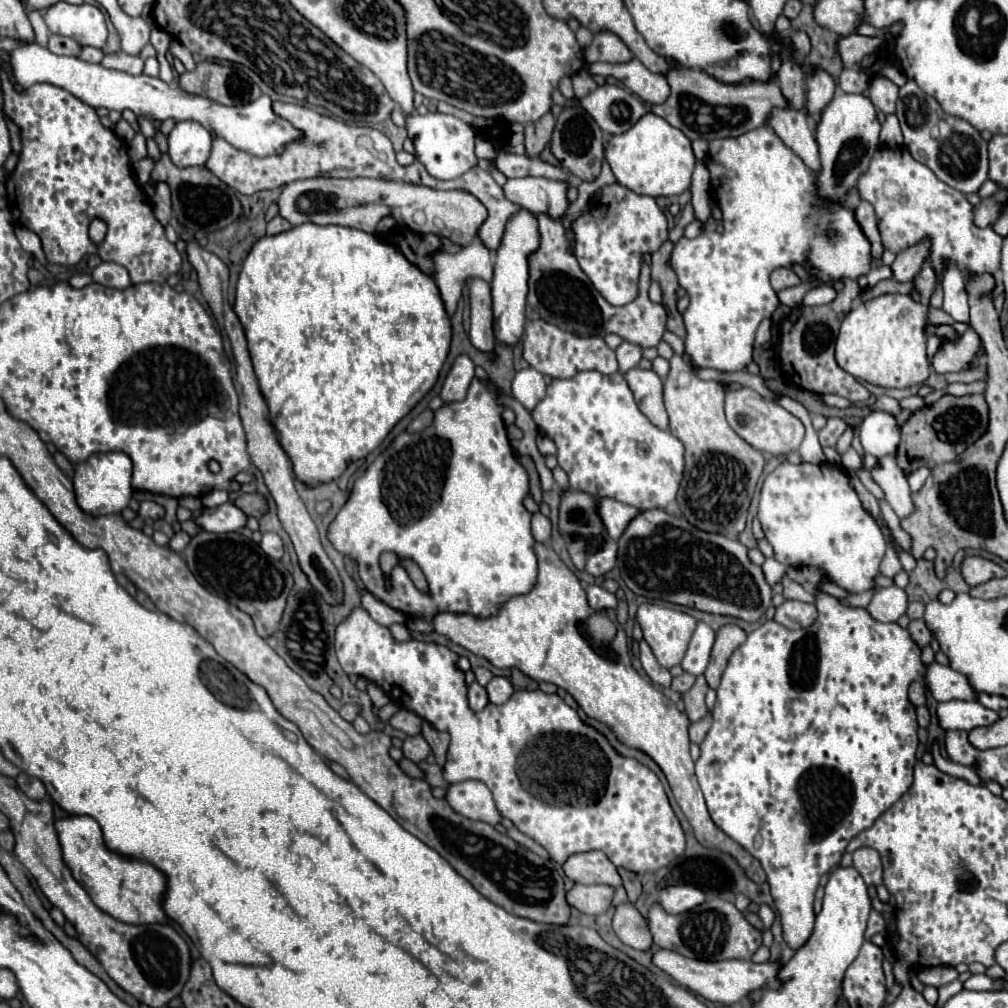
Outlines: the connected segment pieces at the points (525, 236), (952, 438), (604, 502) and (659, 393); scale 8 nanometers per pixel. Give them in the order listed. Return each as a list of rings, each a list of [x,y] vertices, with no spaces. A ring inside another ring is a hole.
[[[527,209],[517,211],[505,225],[505,235],[497,249],[495,259],[495,275],[491,281],[491,295],[493,295],[493,329],[495,337],[501,343],[515,345],[523,335],[525,327],[525,297],[527,297],[527,281],[529,281],[529,255],[539,249],[539,223],[533,213]]]
[[[981,393],[963,395],[963,397],[943,395],[937,403],[915,411],[905,421],[905,425],[901,427],[901,445],[897,451],[897,463],[905,471],[905,475],[909,475],[917,469],[917,465],[933,469],[935,465],[953,461],[971,443],[983,437],[987,433],[987,427],[989,427],[989,409]],[[905,457],[907,457],[907,463],[905,463]]]
[[[599,499],[599,511],[601,511],[601,519],[609,531],[609,537],[615,543],[619,541],[619,537],[623,535],[627,525],[641,513],[637,507],[617,503],[615,499]]]
[[[633,367],[623,377],[633,391],[635,403],[639,405],[641,413],[659,429],[667,429],[669,417],[663,403],[663,381],[659,379],[659,375],[655,371]]]

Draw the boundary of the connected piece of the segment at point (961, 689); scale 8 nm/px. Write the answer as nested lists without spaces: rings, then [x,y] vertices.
[[[933,661],[931,665],[927,665],[923,683],[927,685],[927,689],[931,691],[931,695],[937,701],[953,701],[953,699],[977,699],[973,687],[969,687],[969,681],[965,679],[965,675],[953,671],[947,665],[939,665],[937,661]]]

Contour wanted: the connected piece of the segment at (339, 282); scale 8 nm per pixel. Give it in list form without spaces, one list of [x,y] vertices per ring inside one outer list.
[[[303,223],[279,235],[261,237],[249,251],[247,259],[243,261],[243,269],[239,273],[237,283],[237,299],[235,299],[235,313],[245,329],[251,361],[261,385],[261,391],[267,399],[269,413],[273,415],[275,429],[281,437],[281,447],[291,459],[293,471],[297,479],[305,479],[305,483],[329,483],[339,479],[339,475],[349,467],[351,461],[367,457],[381,441],[389,435],[389,431],[433,389],[439,379],[439,371],[449,355],[451,347],[451,319],[445,311],[445,303],[441,299],[439,287],[435,279],[423,273],[417,265],[409,263],[405,255],[391,243],[385,243],[377,233],[365,233],[343,225],[315,225]]]

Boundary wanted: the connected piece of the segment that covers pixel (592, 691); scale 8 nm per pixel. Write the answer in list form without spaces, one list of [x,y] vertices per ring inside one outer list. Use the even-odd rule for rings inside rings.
[[[535,545],[537,553],[537,581],[533,589],[525,595],[515,595],[501,605],[497,615],[491,617],[475,617],[467,613],[449,613],[439,611],[433,615],[433,629],[453,643],[465,647],[467,651],[489,659],[499,669],[517,667],[525,675],[535,681],[555,683],[567,689],[581,709],[597,719],[607,723],[619,741],[629,747],[637,747],[645,751],[665,773],[671,791],[689,819],[695,837],[705,847],[717,847],[729,855],[733,855],[741,867],[745,867],[747,875],[755,883],[765,881],[765,871],[761,863],[749,855],[739,843],[729,839],[709,817],[705,807],[703,793],[699,789],[693,759],[689,755],[689,735],[687,727],[691,721],[699,721],[707,715],[705,707],[705,693],[709,689],[703,675],[695,679],[695,685],[685,693],[685,713],[681,713],[675,703],[665,697],[661,691],[651,687],[631,665],[627,657],[625,637],[617,635],[617,653],[609,649],[609,655],[599,655],[581,635],[579,623],[587,621],[593,615],[593,609],[587,603],[585,589],[581,587],[575,573],[557,557],[557,553],[543,545]]]

